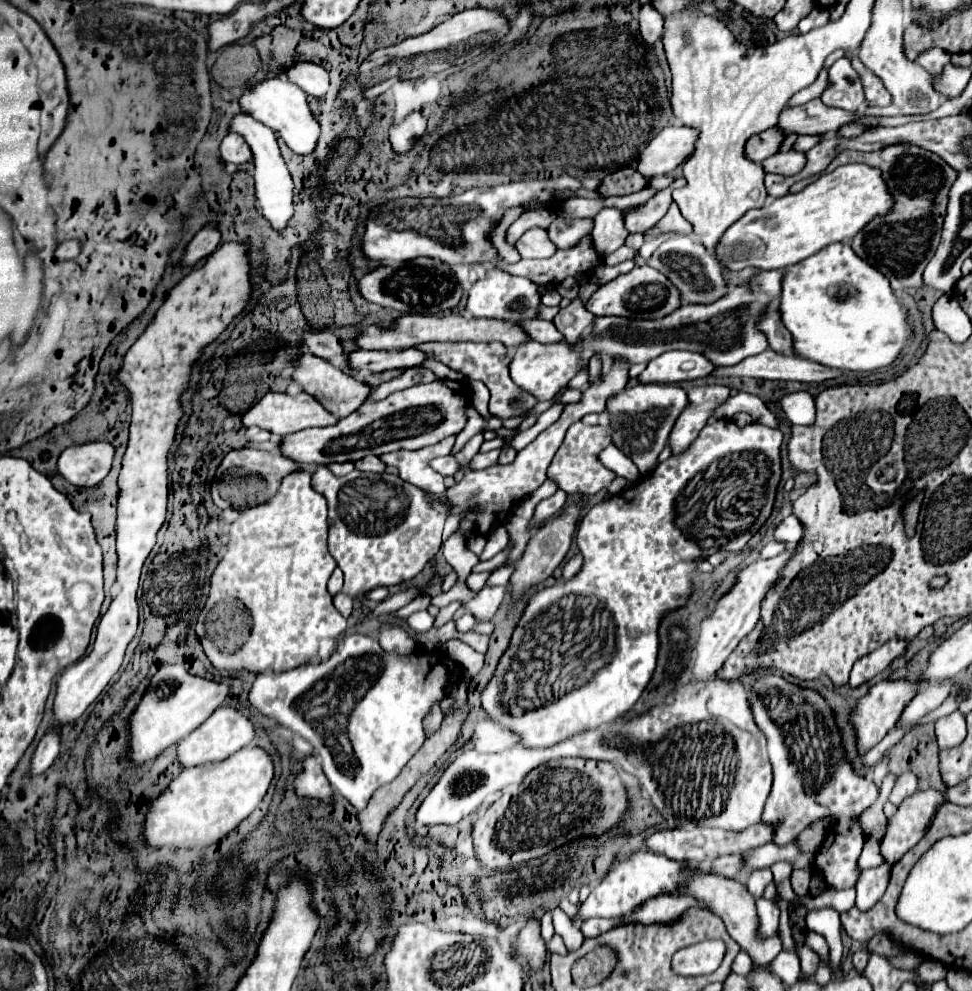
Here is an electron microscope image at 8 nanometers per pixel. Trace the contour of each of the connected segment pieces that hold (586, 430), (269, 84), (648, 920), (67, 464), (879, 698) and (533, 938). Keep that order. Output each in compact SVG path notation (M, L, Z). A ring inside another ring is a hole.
M573 423L565 435L563 445L555 453L551 465L547 469L547 477L554 480L559 489L568 494L581 493L593 495L601 489L607 489L609 483L615 479L615 473L609 471L599 461L599 453L611 443L611 433L607 427L589 427L579 423Z
M269 77L257 83L253 89L247 89L239 103L251 117L269 125L273 131L277 131L281 139L287 143L287 147L293 149L295 153L309 155L315 151L317 139L321 135L321 127L307 105L305 91L301 91L295 83L289 83L283 77Z
M675 895L675 897L655 897L649 899L647 903L643 903L629 919L625 919L625 923L643 923L643 925L651 925L651 923L667 923L677 919L679 915L683 915L687 909L697 907L697 909L707 909L707 905L699 903L697 899L691 899L689 895Z
M107 441L73 445L61 453L57 471L71 485L95 487L111 471L113 455L115 455L115 447Z
M897 679L897 681L881 681L869 689L865 697L861 697L851 713L851 721L857 729L859 737L859 753L869 751L873 745L877 745L899 721L903 709L911 703L911 699L917 695L921 681L919 679Z
M529 919L527 925L517 935L521 953L525 957L527 969L541 971L546 961L546 945L540 934L540 922L536 919Z

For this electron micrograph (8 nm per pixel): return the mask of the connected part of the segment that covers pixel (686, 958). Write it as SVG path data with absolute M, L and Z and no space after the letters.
M705 941L685 947L673 955L673 971L679 975L703 975L713 973L721 965L721 957L705 955Z

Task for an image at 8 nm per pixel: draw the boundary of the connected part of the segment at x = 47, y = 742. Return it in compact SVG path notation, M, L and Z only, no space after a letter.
M57 729L57 731L49 731L49 733L41 739L39 747L37 747L35 753L33 753L29 775L35 777L35 775L41 775L43 771L47 771L47 769L53 765L53 761L57 759L59 751L61 751L61 731L59 731L59 729Z

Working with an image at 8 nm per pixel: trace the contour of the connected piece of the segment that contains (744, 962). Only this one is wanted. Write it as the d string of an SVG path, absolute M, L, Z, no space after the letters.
M739 951L739 955L735 957L735 961L733 961L733 967L731 967L731 971L733 973L737 973L737 975L747 975L749 971L751 971L751 957L749 957L749 953L747 951Z

